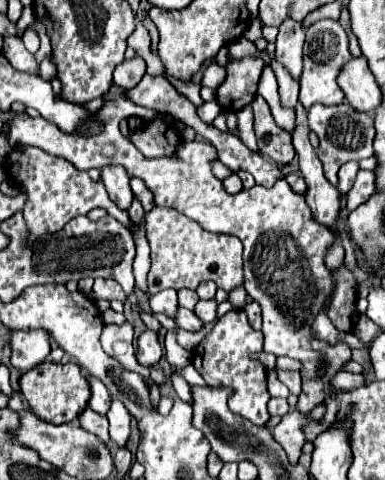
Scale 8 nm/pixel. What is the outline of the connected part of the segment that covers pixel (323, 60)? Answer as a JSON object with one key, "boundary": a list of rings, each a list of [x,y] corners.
{"boundary":[[[320,20],[306,28],[304,70],[302,70],[302,90],[300,90],[300,102],[304,104],[304,108],[310,108],[316,102],[332,106],[344,100],[344,92],[338,86],[336,78],[342,64],[346,64],[346,60],[350,60],[348,36],[338,20]]]}

